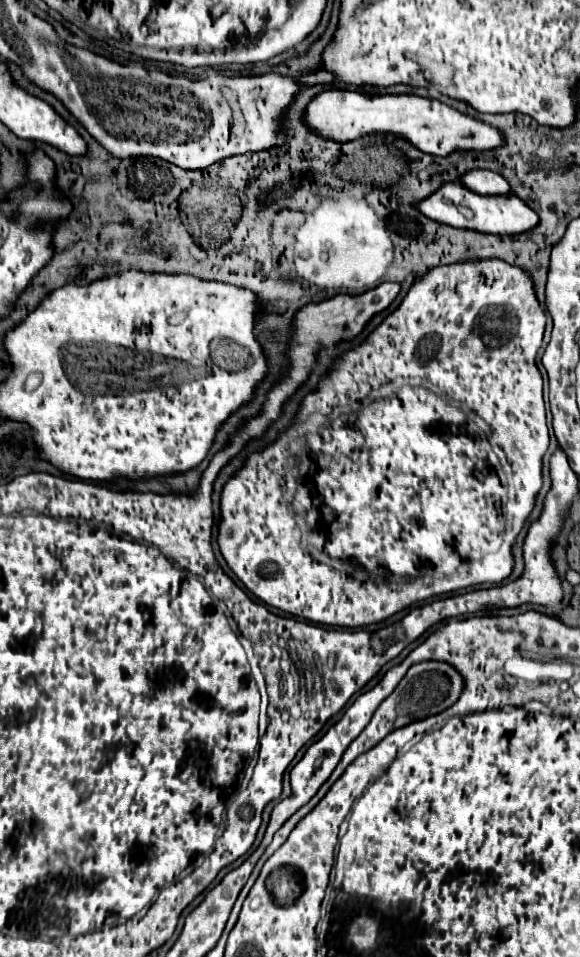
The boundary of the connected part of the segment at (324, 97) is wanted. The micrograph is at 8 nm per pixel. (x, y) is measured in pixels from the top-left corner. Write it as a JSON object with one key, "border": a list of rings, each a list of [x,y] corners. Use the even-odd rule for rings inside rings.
{"border":[[[330,88],[318,94],[310,104],[304,120],[316,134],[336,142],[348,142],[374,132],[392,132],[410,140],[418,150],[432,156],[450,156],[452,152],[486,152],[504,146],[504,134],[476,118],[470,118],[438,100],[412,94],[400,96],[364,96],[350,90]]]}

